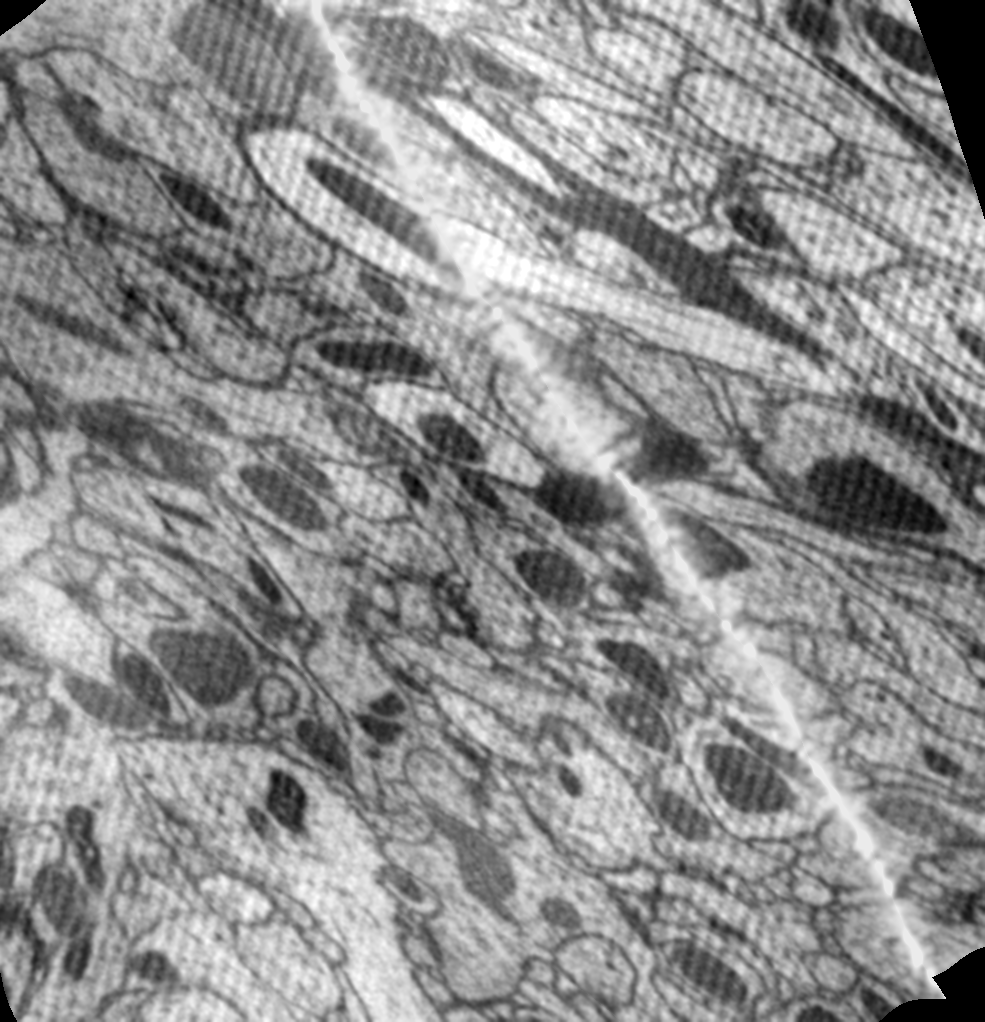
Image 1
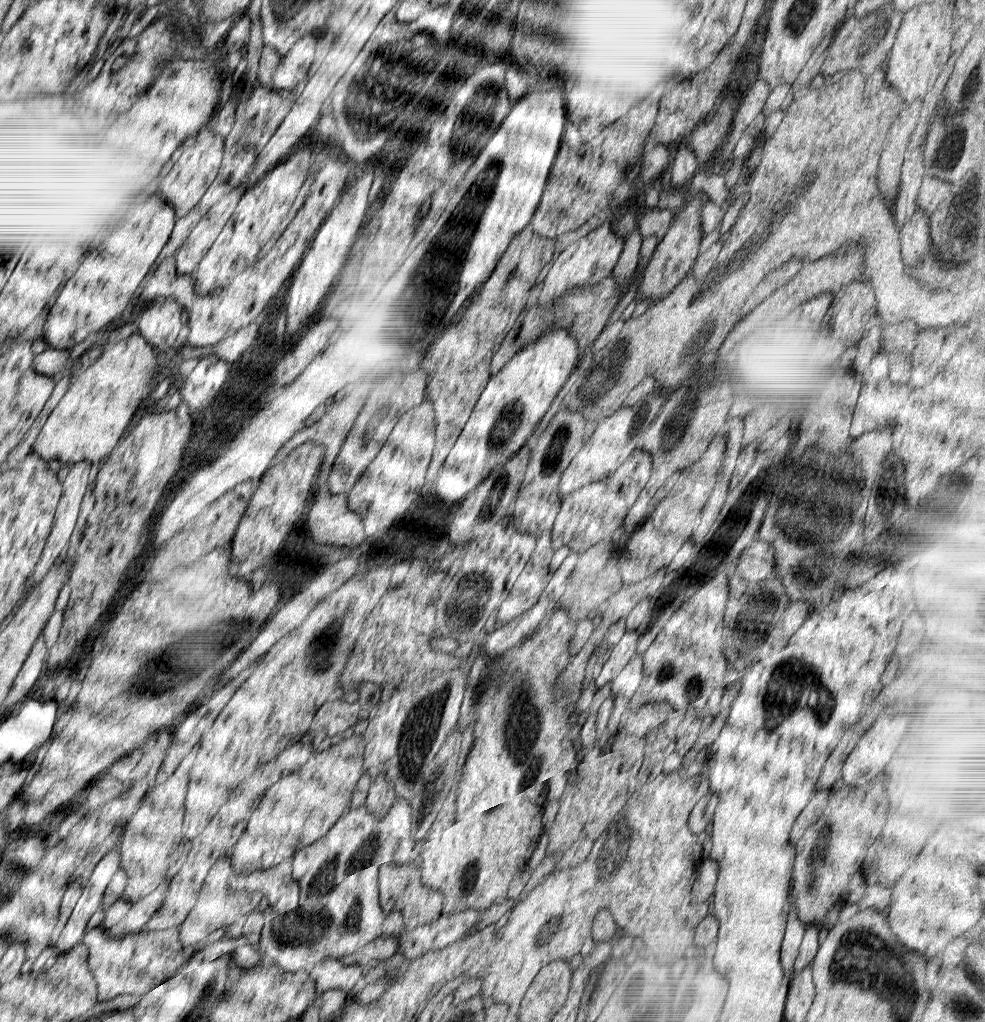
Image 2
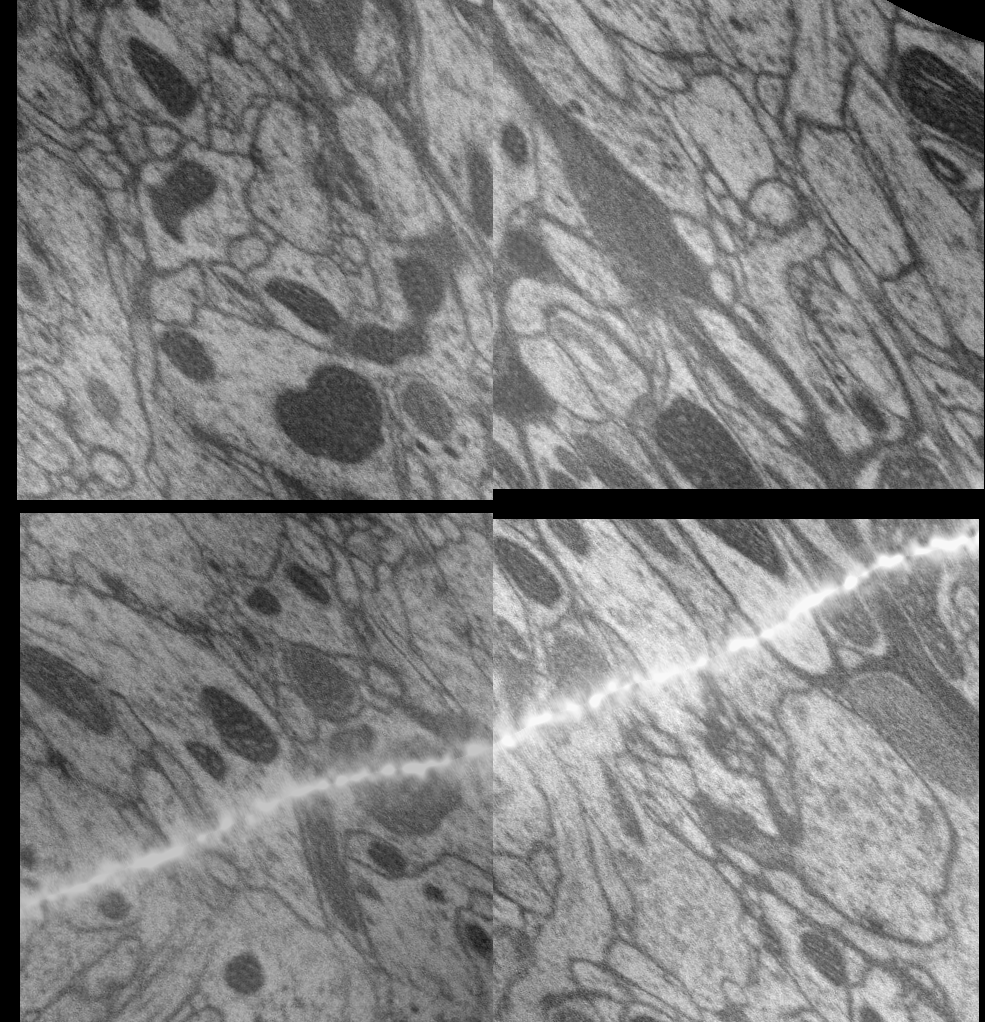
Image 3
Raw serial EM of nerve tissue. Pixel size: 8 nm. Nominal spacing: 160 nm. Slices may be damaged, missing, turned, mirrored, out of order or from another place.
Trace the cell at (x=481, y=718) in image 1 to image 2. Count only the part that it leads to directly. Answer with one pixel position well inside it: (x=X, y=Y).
(x=618, y=654)

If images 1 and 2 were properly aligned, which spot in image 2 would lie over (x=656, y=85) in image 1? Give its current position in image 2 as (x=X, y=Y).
(x=180, y=207)

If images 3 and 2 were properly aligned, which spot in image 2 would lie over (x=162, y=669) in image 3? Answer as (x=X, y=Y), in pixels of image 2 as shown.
(x=747, y=802)

